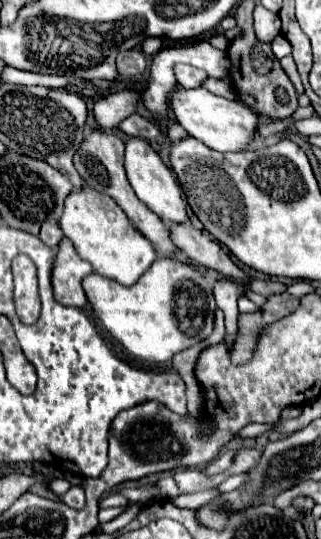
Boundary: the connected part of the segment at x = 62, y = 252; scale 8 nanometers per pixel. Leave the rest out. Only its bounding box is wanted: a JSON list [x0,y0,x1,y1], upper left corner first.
[52,238,94,308]

